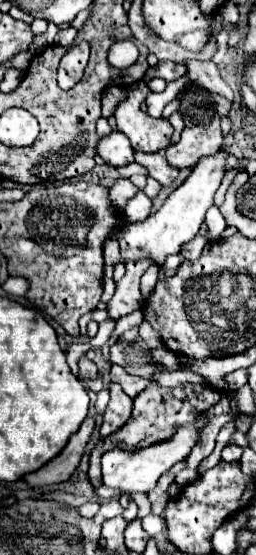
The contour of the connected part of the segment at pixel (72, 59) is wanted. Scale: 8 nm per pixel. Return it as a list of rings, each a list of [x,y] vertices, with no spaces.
[[[87,43],[79,45],[81,49],[71,49],[63,55],[61,59],[61,65],[59,65],[59,87],[61,89],[71,89],[81,77],[83,77],[83,69],[87,65],[87,59],[89,59],[89,49]]]

